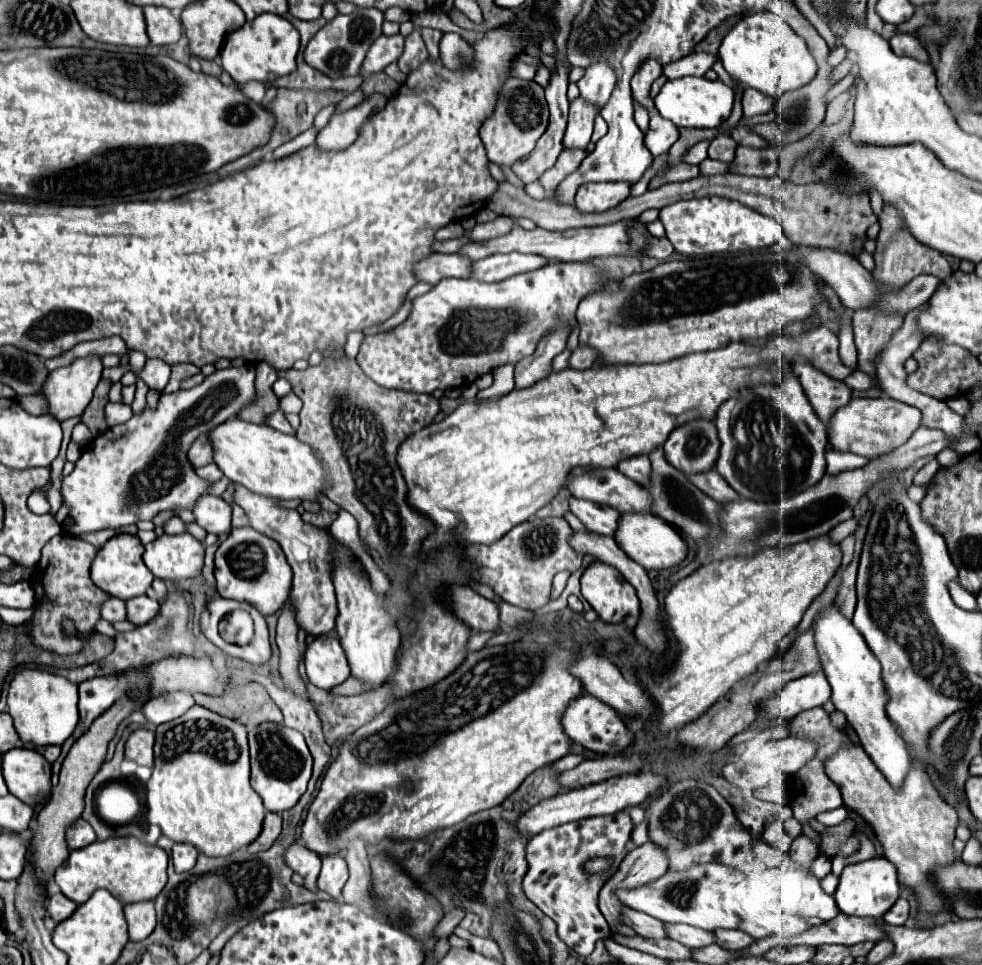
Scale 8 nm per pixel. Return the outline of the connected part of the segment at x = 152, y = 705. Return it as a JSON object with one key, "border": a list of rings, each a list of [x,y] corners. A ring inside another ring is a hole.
{"border":[[[174,691],[174,693],[164,693],[164,695],[158,695],[158,697],[152,697],[150,701],[146,701],[142,707],[142,713],[150,723],[162,725],[166,721],[178,719],[192,705],[194,705],[194,699],[190,693]]]}

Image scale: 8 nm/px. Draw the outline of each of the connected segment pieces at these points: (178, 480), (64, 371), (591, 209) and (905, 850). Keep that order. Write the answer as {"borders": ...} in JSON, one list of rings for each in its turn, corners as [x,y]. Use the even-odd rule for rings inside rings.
{"borders":[[[[228,367],[212,373],[192,389],[180,389],[170,395],[162,393],[154,411],[146,407],[128,423],[110,427],[98,435],[86,445],[74,471],[64,477],[64,505],[70,507],[70,517],[74,519],[68,533],[82,535],[152,521],[166,509],[192,511],[196,499],[206,495],[212,485],[194,473],[186,457],[192,441],[200,433],[212,431],[212,427],[234,417],[254,397],[254,367]]],[[[98,355],[78,357],[70,365],[54,369],[42,393],[48,401],[50,415],[58,421],[82,415],[100,381],[102,369],[102,359]]],[[[586,183],[576,191],[576,207],[582,213],[602,213],[630,197],[630,183]]],[[[850,743],[846,749],[838,751],[826,761],[826,775],[838,785],[844,805],[858,813],[872,827],[876,839],[884,849],[884,857],[890,859],[898,869],[900,885],[908,887],[914,893],[918,901],[918,915],[914,917],[916,925],[922,927],[938,913],[944,913],[940,895],[936,895],[936,891],[932,891],[932,883],[928,883],[928,871],[932,871],[932,867],[944,867],[944,863],[954,863],[958,859],[952,847],[958,815],[948,803],[944,803],[924,767],[912,763],[904,787],[898,793],[890,787],[886,777],[876,769],[862,747]]]]}

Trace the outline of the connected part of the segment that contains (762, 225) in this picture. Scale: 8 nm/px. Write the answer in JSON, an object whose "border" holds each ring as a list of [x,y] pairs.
{"border":[[[706,195],[700,199],[688,199],[662,207],[658,219],[666,227],[666,237],[682,255],[750,251],[770,247],[784,235],[784,229],[772,217],[766,217],[738,201],[716,195]]]}

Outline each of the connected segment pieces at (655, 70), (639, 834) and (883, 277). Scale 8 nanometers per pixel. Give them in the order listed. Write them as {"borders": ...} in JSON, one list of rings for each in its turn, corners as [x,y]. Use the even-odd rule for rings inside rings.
{"borders":[[[[646,61],[640,65],[640,69],[636,71],[636,75],[632,77],[632,99],[636,103],[640,103],[644,109],[652,111],[654,103],[650,99],[650,85],[654,83],[654,79],[658,79],[662,75],[662,67],[658,61]]],[[[646,819],[632,829],[632,837],[630,839],[632,839],[634,847],[638,847],[638,845],[642,845],[642,843],[648,841],[648,823],[646,823]]],[[[884,203],[884,209],[878,215],[878,223],[880,223],[880,233],[876,239],[876,253],[874,253],[876,269],[872,273],[876,281],[882,281],[888,289],[896,289],[910,283],[914,277],[922,273],[934,275],[938,279],[946,279],[948,275],[952,275],[944,255],[916,241],[916,237],[908,231],[908,227],[904,227],[904,219],[900,219],[900,211],[896,211],[896,207],[892,207],[890,203]]]]}

